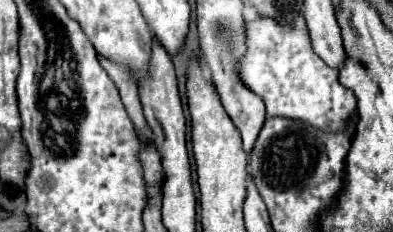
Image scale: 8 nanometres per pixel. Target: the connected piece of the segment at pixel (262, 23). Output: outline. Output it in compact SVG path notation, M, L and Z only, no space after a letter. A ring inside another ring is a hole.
M256 16L246 22L246 52L236 66L238 80L264 100L266 118L290 118L312 124L324 132L338 132L356 110L356 96L338 80L338 70L330 68L310 44L310 34L302 16L280 24L270 16Z

